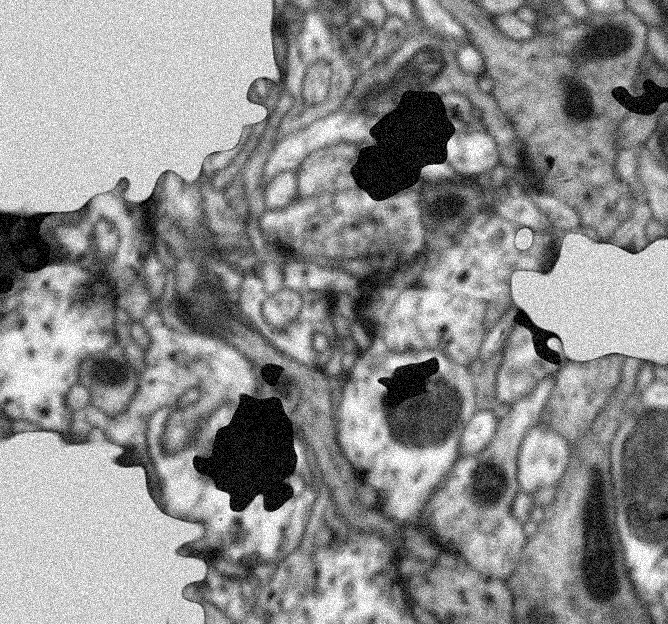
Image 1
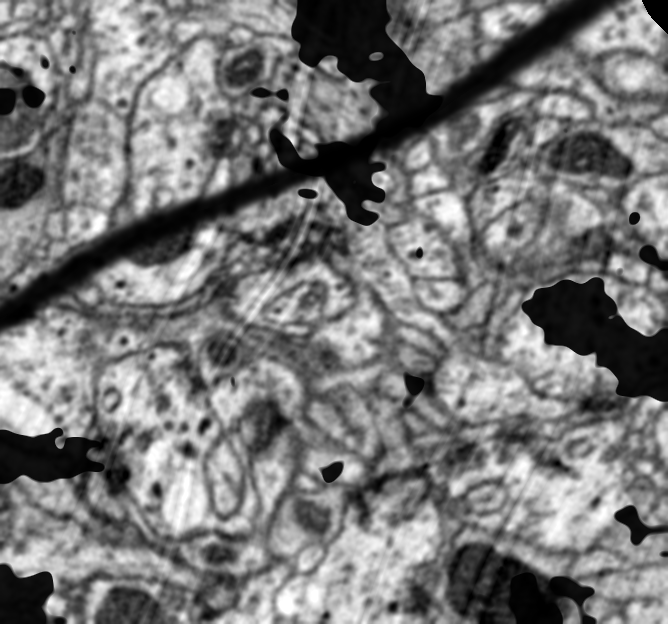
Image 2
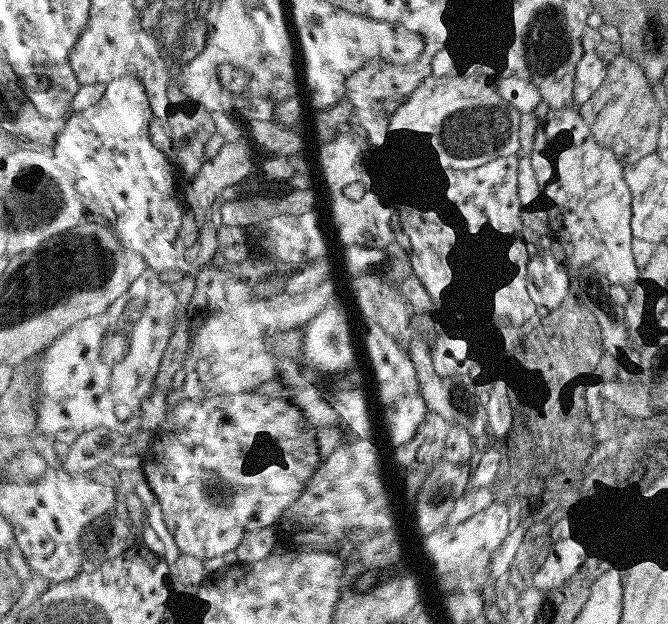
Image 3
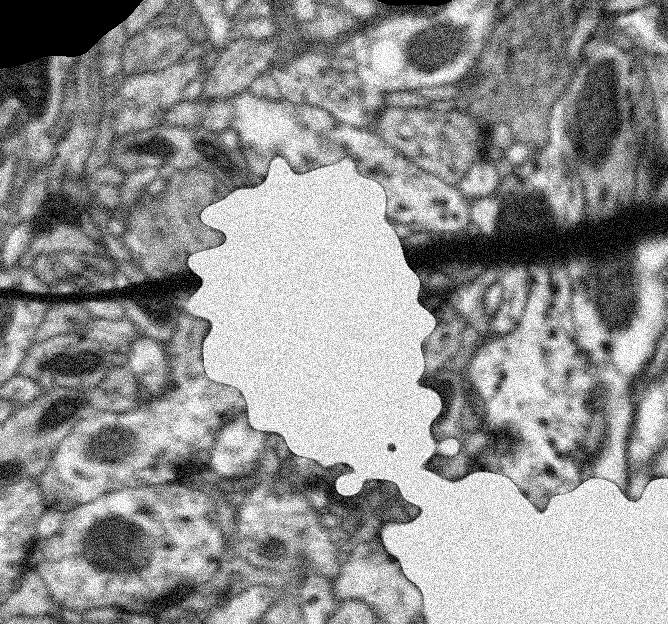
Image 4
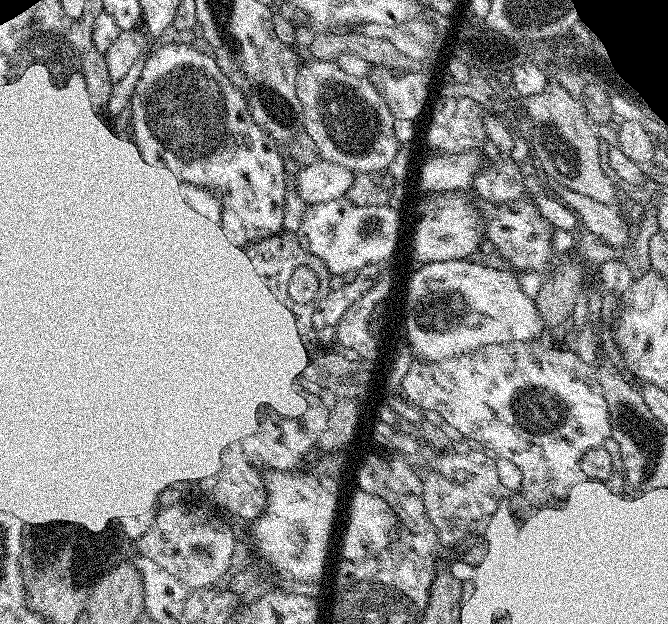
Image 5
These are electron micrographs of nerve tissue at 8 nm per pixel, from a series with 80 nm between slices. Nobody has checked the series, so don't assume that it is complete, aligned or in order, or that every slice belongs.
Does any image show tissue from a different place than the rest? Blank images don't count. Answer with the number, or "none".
none

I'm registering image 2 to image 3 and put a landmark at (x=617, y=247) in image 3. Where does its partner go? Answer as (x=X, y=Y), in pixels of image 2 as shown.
(x=190, y=55)

